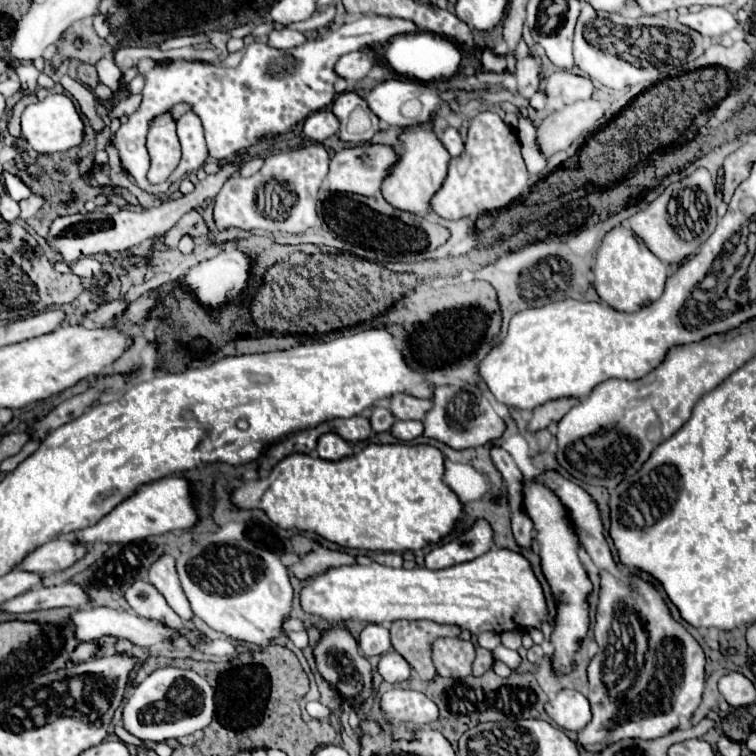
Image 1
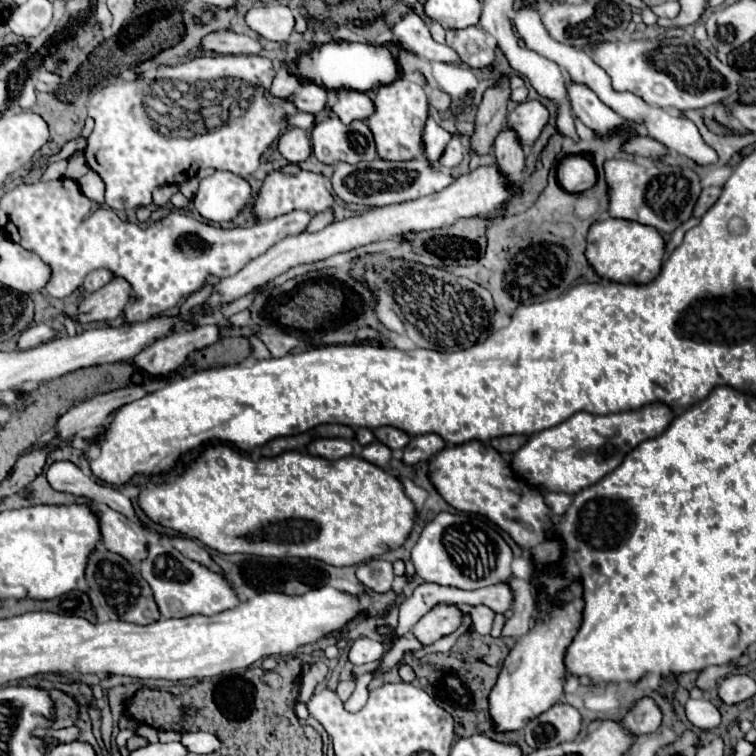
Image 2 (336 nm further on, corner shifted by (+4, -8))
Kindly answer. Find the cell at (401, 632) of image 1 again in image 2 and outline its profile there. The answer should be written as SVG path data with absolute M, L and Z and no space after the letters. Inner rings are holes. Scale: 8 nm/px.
M441 604L441 606L435 606L433 610L429 610L413 626L411 632L423 646L431 646L435 640L449 634L449 628L459 628L461 618L463 618L463 614L455 606Z

